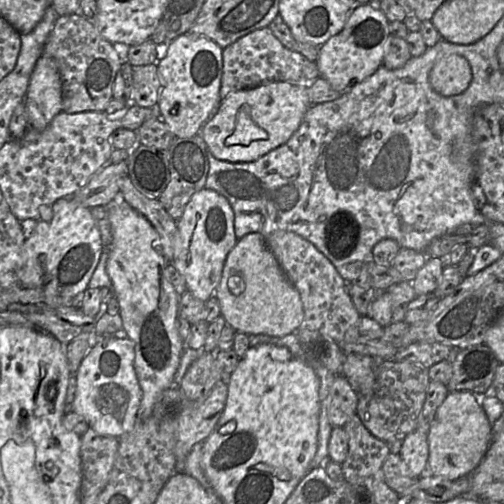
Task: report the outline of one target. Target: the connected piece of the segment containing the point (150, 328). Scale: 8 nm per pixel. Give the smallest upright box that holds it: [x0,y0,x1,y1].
[105,200,184,420]

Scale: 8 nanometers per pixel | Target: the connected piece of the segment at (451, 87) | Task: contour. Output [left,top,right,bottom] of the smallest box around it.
[429,54,471,97]

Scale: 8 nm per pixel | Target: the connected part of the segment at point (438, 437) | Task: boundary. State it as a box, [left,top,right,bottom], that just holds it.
[427,391,492,480]

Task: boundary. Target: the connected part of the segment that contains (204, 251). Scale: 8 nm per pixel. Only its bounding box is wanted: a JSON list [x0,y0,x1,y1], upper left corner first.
[170,187,237,302]

